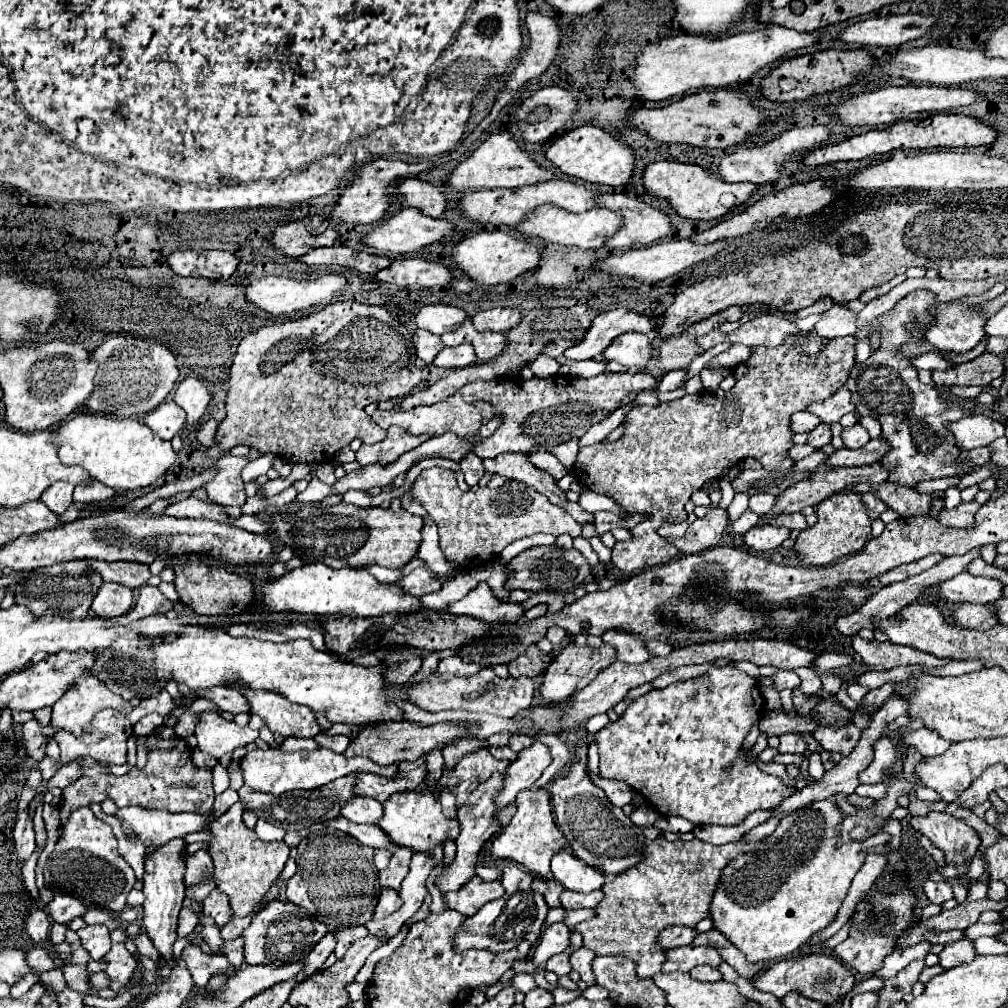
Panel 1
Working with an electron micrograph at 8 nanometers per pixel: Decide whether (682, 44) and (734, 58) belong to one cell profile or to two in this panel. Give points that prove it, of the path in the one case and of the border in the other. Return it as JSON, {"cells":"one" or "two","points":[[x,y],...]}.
{"cells":"one","points":[[707,64]]}

